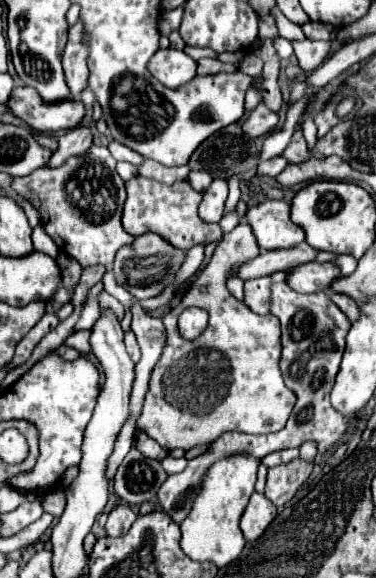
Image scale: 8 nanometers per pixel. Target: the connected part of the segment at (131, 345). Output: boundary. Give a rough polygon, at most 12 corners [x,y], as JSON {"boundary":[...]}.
{"boundary":[[132,331],[126,333],[124,343],[128,355],[138,363],[140,349]]}

